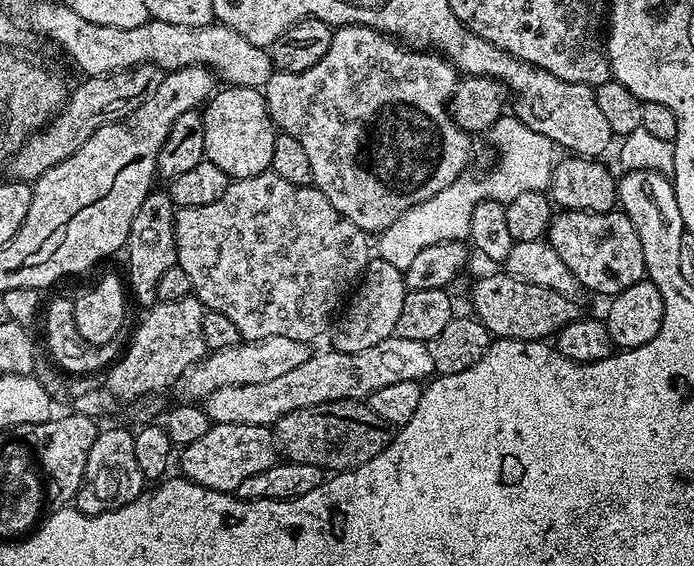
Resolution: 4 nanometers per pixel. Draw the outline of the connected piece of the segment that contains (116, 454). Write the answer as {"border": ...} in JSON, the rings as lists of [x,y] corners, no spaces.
{"border":[[[124,428],[101,429],[90,448],[86,462],[86,474],[83,484],[76,495],[74,506],[87,516],[112,512],[116,508],[128,505],[141,495],[146,486],[144,476],[134,457],[135,433]]]}

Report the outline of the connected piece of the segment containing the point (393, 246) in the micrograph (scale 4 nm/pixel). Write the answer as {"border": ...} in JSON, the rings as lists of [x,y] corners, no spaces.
{"border":[[[514,114],[500,116],[494,126],[495,132],[496,148],[500,151],[496,165],[481,180],[475,180],[471,174],[465,175],[459,182],[451,184],[434,198],[426,198],[426,202],[418,202],[418,206],[410,206],[410,210],[406,210],[406,214],[402,214],[398,222],[390,222],[390,226],[379,233],[377,240],[380,241],[377,244],[375,241],[374,244],[380,258],[401,270],[406,269],[410,266],[410,262],[414,262],[415,256],[421,250],[426,250],[426,246],[449,244],[452,240],[467,241],[470,234],[470,214],[474,214],[474,206],[478,206],[478,202],[497,200],[499,204],[506,205],[508,201],[517,198],[520,194],[525,194],[527,191],[544,192],[551,185],[552,172],[556,168],[558,159],[558,149],[550,142],[550,138],[546,138],[546,134],[534,134],[534,130],[530,130],[530,126],[523,124]]]}

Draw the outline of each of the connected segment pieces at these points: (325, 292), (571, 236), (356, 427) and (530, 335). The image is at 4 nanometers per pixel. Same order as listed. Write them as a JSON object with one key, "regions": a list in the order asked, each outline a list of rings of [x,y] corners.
{"regions":[[[[271,170],[258,174],[254,178],[242,178],[232,180],[229,183],[226,194],[218,198],[218,202],[210,202],[210,206],[190,206],[189,208],[176,208],[176,221],[174,222],[174,234],[176,235],[176,263],[179,268],[186,270],[192,283],[192,291],[196,299],[203,302],[209,312],[226,314],[234,326],[238,326],[241,337],[245,341],[261,340],[262,338],[294,338],[298,342],[315,342],[324,331],[329,331],[333,323],[332,311],[336,308],[336,300],[340,300],[348,292],[352,283],[359,281],[364,275],[365,268],[370,259],[370,236],[350,218],[346,218],[314,186],[307,184],[291,184],[286,178],[278,178]]],[[[557,211],[548,227],[546,239],[558,252],[558,258],[566,262],[581,289],[589,288],[600,296],[611,298],[645,279],[642,242],[638,242],[638,230],[634,230],[630,218],[623,211]]],[[[335,400],[318,406],[291,411],[274,425],[279,451],[296,462],[307,462],[332,474],[348,472],[376,458],[391,440],[384,420],[378,418],[365,401]]],[[[507,274],[484,276],[472,288],[475,319],[481,320],[493,337],[502,340],[543,340],[555,337],[570,322],[581,319],[582,312],[571,296],[522,282]]]]}

